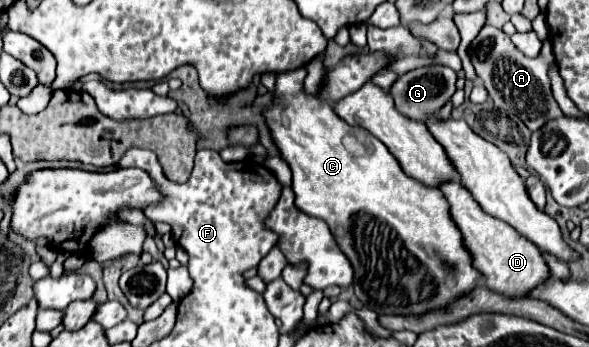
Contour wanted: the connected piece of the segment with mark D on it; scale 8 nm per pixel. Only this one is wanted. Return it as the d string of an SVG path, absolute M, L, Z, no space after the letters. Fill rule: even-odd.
M457 180L441 182L437 188L447 198L451 220L461 230L463 244L473 258L473 268L483 274L487 288L505 296L527 296L531 288L535 288L541 280L547 278L549 268L545 266L545 260L533 242L521 236L507 222L483 212L483 208L473 200L471 192L467 192Z

